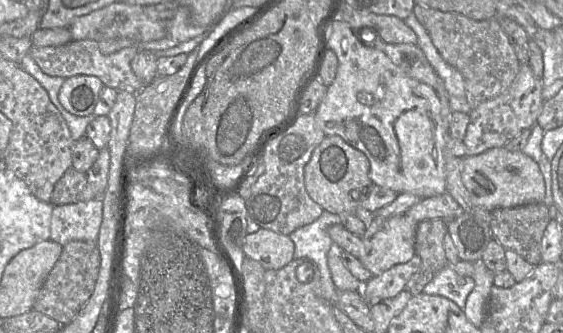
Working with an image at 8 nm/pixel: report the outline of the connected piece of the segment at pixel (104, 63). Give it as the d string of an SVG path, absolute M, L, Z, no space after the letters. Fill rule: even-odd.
M91 39L72 40L60 46L32 46L29 54L40 69L49 76L68 78L76 75L91 75L99 78L103 85L136 94L144 87L143 82L134 74L131 61L139 52L135 46L125 47L115 53L104 55L100 52L99 42Z

